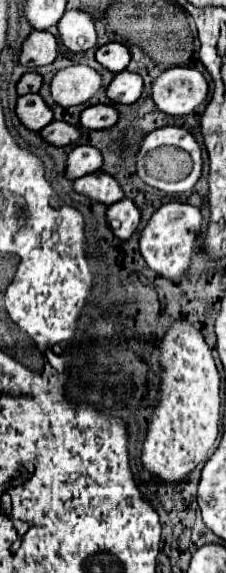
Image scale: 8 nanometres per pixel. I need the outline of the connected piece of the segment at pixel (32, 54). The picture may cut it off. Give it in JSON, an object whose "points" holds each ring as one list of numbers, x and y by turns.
{"points":[[32,31,22,45,20,63,26,67,50,65,58,57,58,39,48,31]]}

